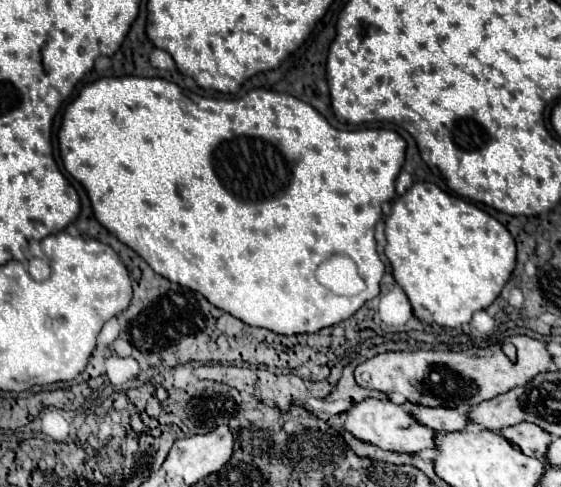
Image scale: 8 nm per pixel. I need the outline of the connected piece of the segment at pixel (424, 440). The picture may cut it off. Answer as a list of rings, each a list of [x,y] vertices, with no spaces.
[[[361,400],[355,402],[347,412],[345,412],[345,422],[343,428],[353,434],[357,440],[373,444],[381,450],[389,452],[407,452],[415,454],[425,448],[433,448],[433,430],[427,426],[421,426],[419,422],[413,422],[407,412],[401,410],[401,406],[389,402],[389,400]]]

